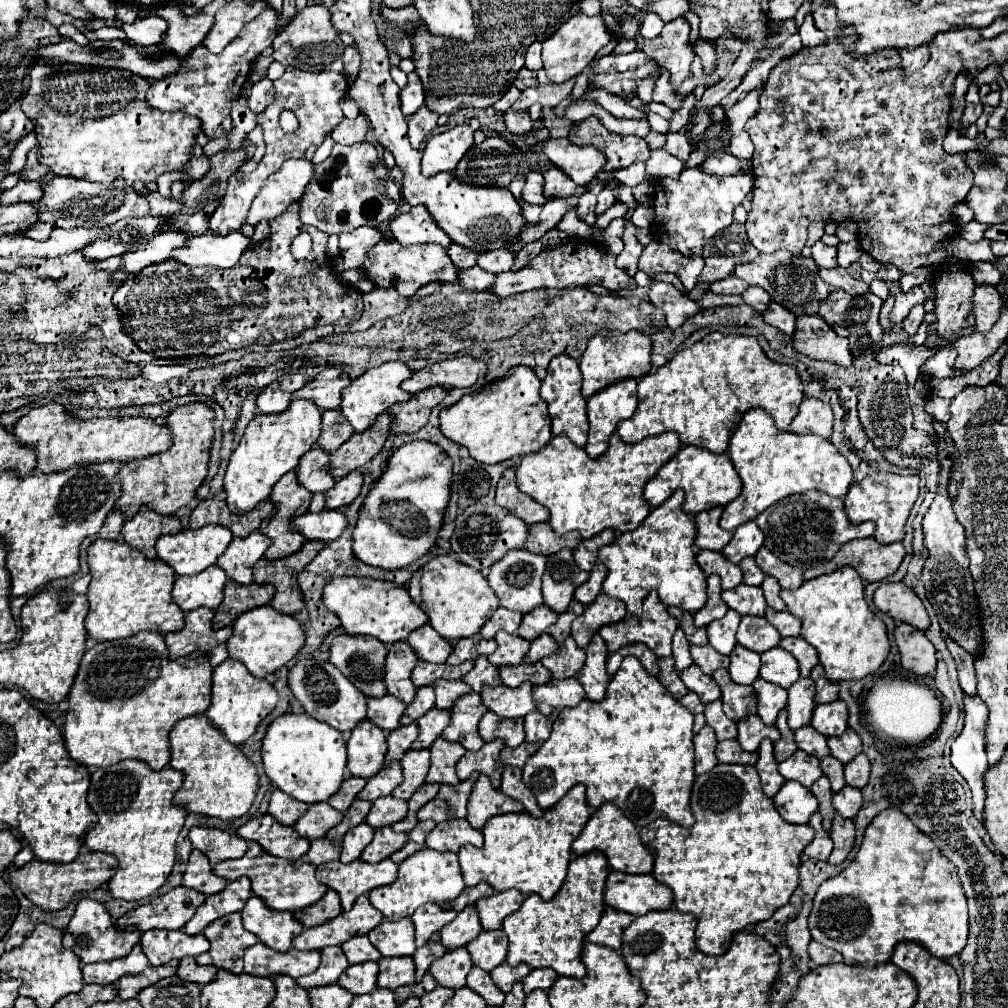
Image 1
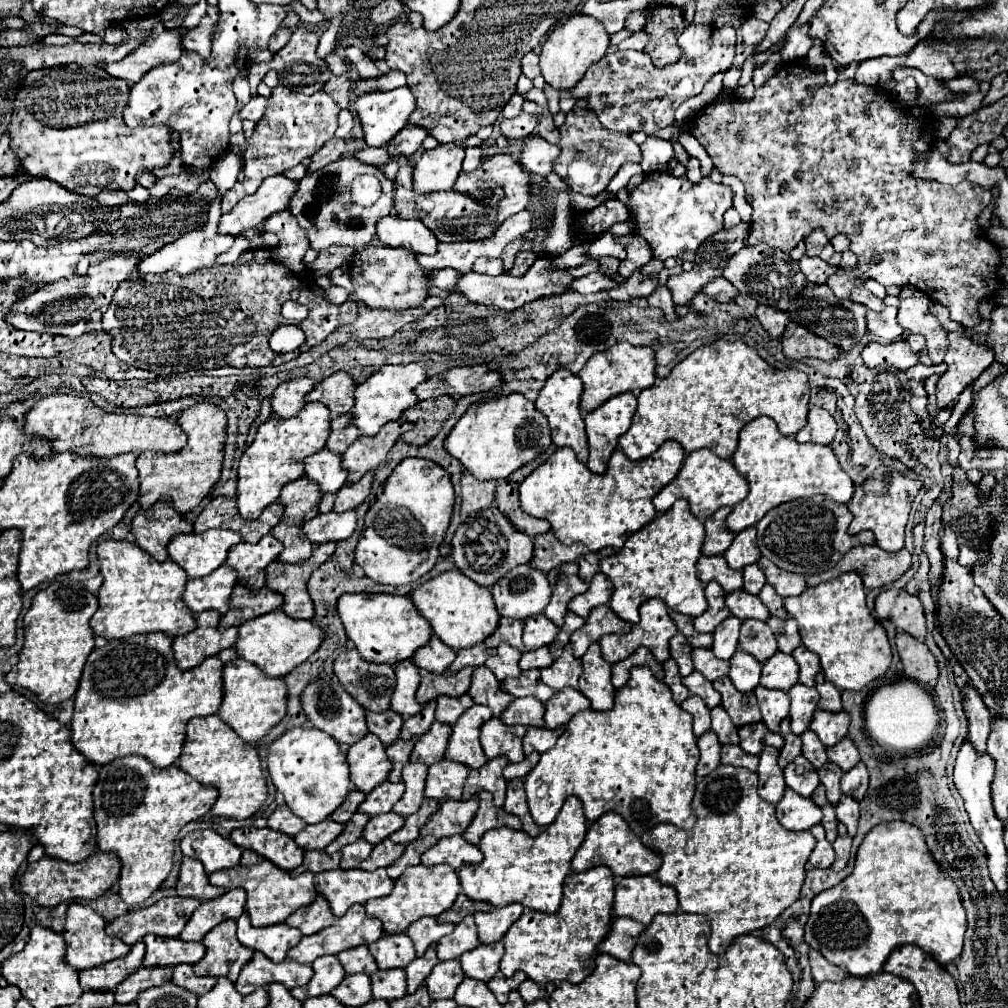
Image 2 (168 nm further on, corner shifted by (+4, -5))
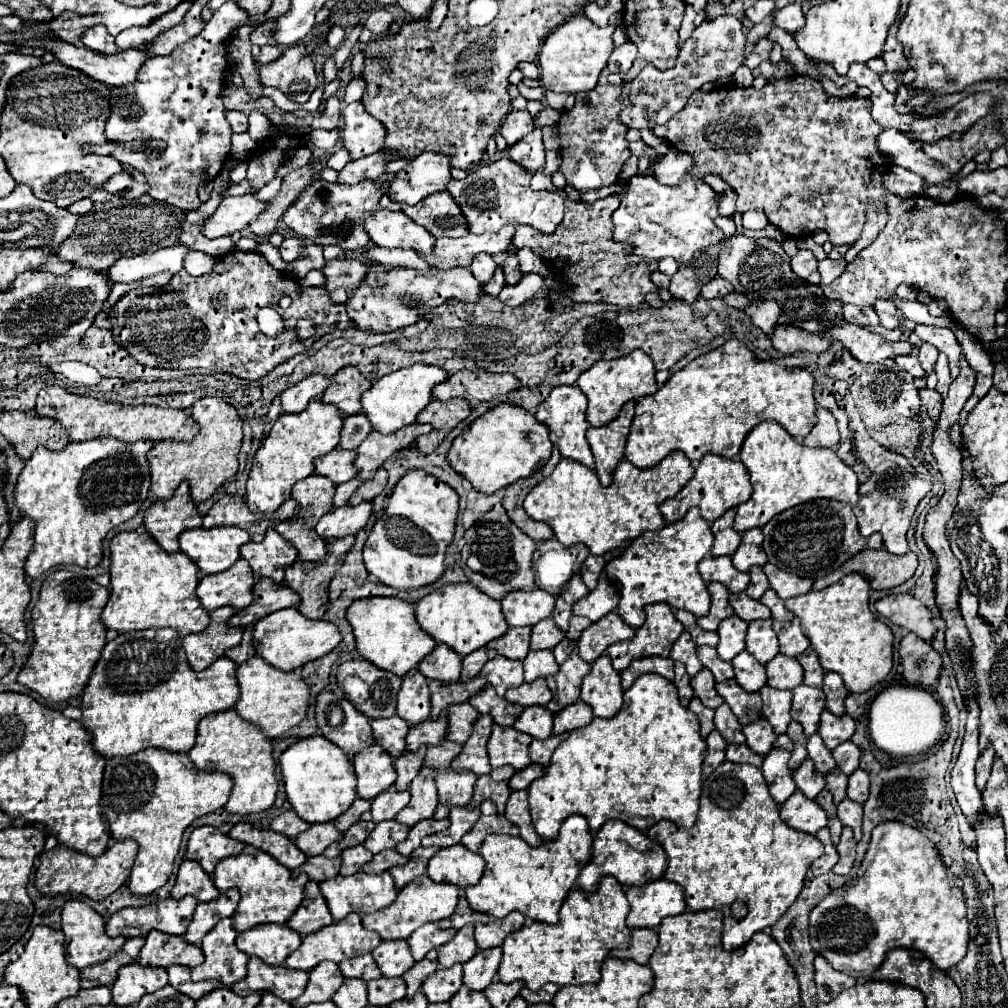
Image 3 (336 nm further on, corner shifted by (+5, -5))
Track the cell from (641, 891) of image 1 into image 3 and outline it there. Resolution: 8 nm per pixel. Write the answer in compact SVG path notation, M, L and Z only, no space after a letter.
M658 879L642 887L630 887L626 889L626 897L630 901L630 915L626 917L626 925L630 929L656 929L664 917L686 911L680 885L666 879Z

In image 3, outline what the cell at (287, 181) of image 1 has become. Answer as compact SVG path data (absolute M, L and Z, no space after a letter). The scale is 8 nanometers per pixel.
M254 195L224 197L220 207L210 217L206 217L202 233L208 239L232 235L234 231L242 231L244 227L248 227L248 223L256 219L264 209L266 203L254 199Z

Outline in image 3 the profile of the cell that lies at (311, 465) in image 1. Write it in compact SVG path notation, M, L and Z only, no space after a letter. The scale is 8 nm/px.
M334 449L328 455L316 459L316 473L332 479L336 485L346 483L356 477L354 459L356 459L356 451Z

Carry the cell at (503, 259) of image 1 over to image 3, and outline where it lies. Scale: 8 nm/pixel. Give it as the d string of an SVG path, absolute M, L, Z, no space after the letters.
M480 253L480 255L472 261L470 269L472 269L472 275L476 277L476 281L480 281L480 283L484 285L484 283L488 283L488 281L492 279L492 275L494 275L494 271L496 271L496 263L494 263L494 259L492 259L490 255Z

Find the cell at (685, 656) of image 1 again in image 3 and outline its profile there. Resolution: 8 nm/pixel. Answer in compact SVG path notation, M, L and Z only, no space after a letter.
M684 631L684 633L676 639L676 643L674 643L672 651L670 651L670 659L682 661L682 663L686 665L686 671L688 671L690 677L694 677L694 675L702 669L702 663L700 663L700 659L696 657L696 643L692 641L692 637L690 637L688 631Z

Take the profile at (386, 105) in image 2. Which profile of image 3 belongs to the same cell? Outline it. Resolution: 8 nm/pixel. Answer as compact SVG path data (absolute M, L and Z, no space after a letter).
M362 103L346 105L342 119L342 145L348 149L352 161L378 153L382 149L386 129L378 119L364 111Z

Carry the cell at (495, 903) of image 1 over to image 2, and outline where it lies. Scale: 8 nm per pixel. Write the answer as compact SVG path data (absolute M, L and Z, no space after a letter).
M509 903L505 907L497 907L493 911L477 911L475 923L477 923L481 943L499 941L505 935L505 931L521 917L523 909L525 907L521 903Z

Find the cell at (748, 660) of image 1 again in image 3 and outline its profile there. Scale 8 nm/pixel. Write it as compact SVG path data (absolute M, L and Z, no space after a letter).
M742 651L740 655L736 655L732 659L732 665L734 665L734 673L736 673L734 679L738 681L738 685L744 691L748 691L748 693L760 691L766 685L766 681L768 681L766 667L760 661L756 661L756 657L750 655L748 651Z

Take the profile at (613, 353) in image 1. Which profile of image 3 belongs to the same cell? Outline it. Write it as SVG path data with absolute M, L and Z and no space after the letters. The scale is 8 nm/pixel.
M632 351L626 357L614 361L598 361L596 365L592 365L592 369L582 373L578 379L578 387L588 397L588 423L592 427L602 427L604 423L610 423L618 417L624 403L656 393L658 385L654 373L654 363L644 351Z

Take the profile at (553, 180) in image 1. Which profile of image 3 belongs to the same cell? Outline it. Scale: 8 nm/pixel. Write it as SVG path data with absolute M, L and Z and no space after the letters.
M516 225L502 227L500 233L482 233L482 235L472 235L468 233L466 237L460 239L438 239L434 245L434 251L430 255L422 255L422 259L436 269L454 269L454 267L470 267L472 259L478 253L504 253L506 247L512 241Z

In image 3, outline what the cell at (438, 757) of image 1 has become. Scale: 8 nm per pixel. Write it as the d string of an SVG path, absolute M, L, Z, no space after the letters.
M434 771L436 787L438 787L438 809L434 819L446 819L450 809L460 805L466 807L474 793L476 775L472 773L456 773L456 771Z

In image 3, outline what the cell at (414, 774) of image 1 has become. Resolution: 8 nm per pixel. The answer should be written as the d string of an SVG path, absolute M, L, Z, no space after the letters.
M418 775L412 783L410 783L410 793L412 799L410 803L396 815L396 821L414 827L416 823L424 821L424 819L432 819L436 805L438 805L438 793L436 793L436 785L432 777L422 777Z

